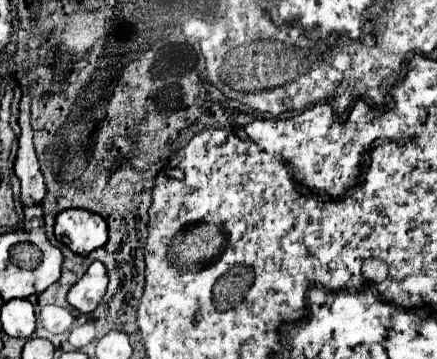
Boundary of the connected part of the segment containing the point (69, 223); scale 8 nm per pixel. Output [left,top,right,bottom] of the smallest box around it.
[54,210,108,256]

